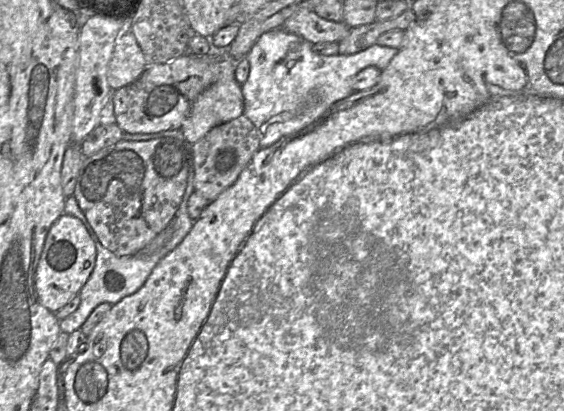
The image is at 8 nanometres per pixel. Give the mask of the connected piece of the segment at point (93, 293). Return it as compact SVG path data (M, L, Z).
M74 195L66 198L64 208L65 213L80 219L89 232L90 237L94 240L94 243L96 245L96 263L89 279L79 292L79 307L75 312L73 312L63 320L60 320L61 331L70 334L75 330L80 329L83 323L91 314L91 312L98 305L102 303L109 303L114 305L115 303L122 300L124 297L135 293L144 285L156 264L164 256L170 253L176 246L178 246L193 227L195 221L191 219L188 214L187 203L188 201L182 201L180 206L178 207L178 210L176 211L175 216L170 224L170 226L172 227L172 234L163 246L161 246L152 254L135 254L133 256L122 257L113 254L101 244L93 228L86 219L84 213L79 208Z

